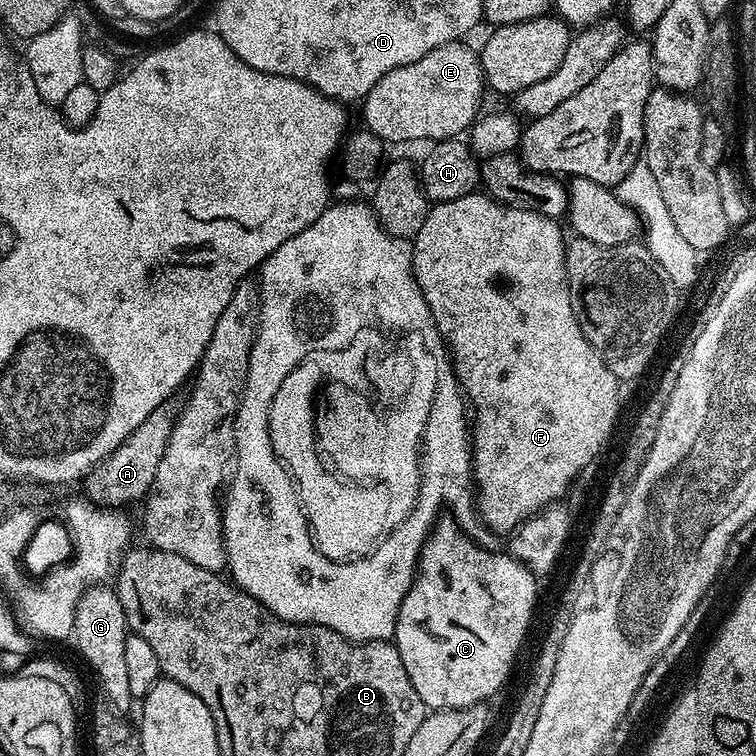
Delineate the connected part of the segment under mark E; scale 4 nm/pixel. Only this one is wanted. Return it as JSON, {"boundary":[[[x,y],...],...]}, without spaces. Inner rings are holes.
{"boundary":[[[457,42],[438,46],[438,50],[430,50],[426,58],[418,58],[418,62],[410,62],[406,66],[398,66],[382,74],[382,78],[374,82],[374,90],[364,95],[363,127],[388,146],[408,144],[411,140],[428,140],[427,142],[451,140],[467,133],[481,115],[480,103],[484,100],[486,85],[479,55],[475,51],[471,52],[466,45],[467,43]]]}

